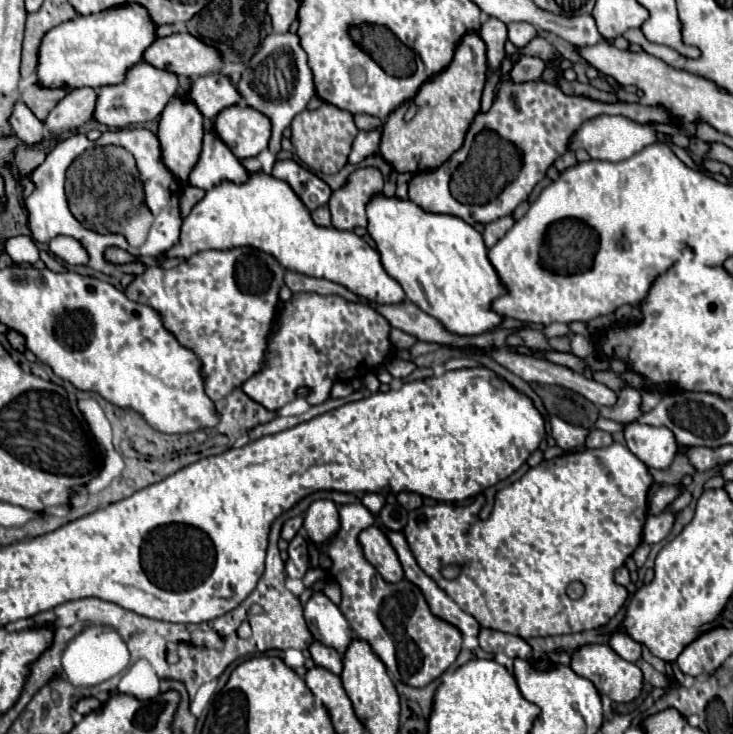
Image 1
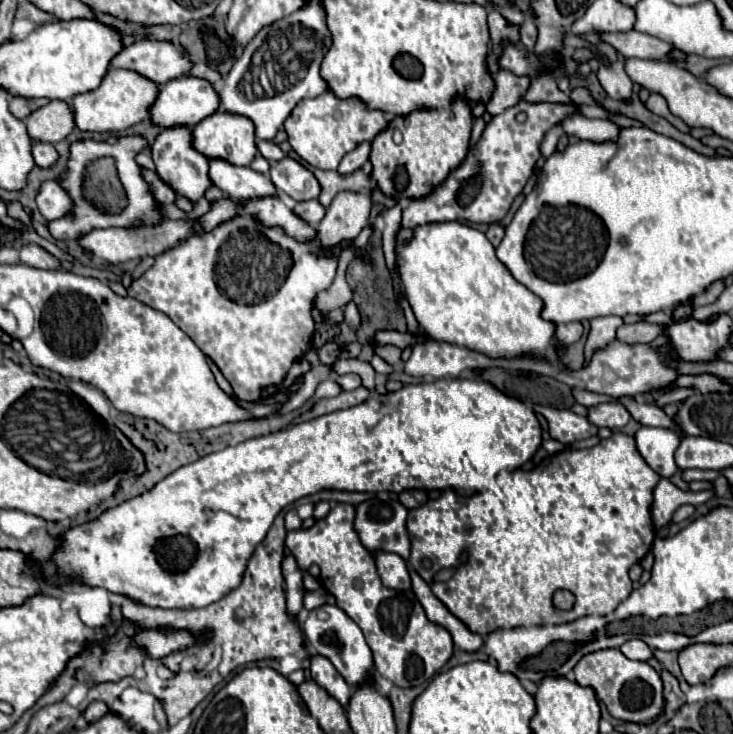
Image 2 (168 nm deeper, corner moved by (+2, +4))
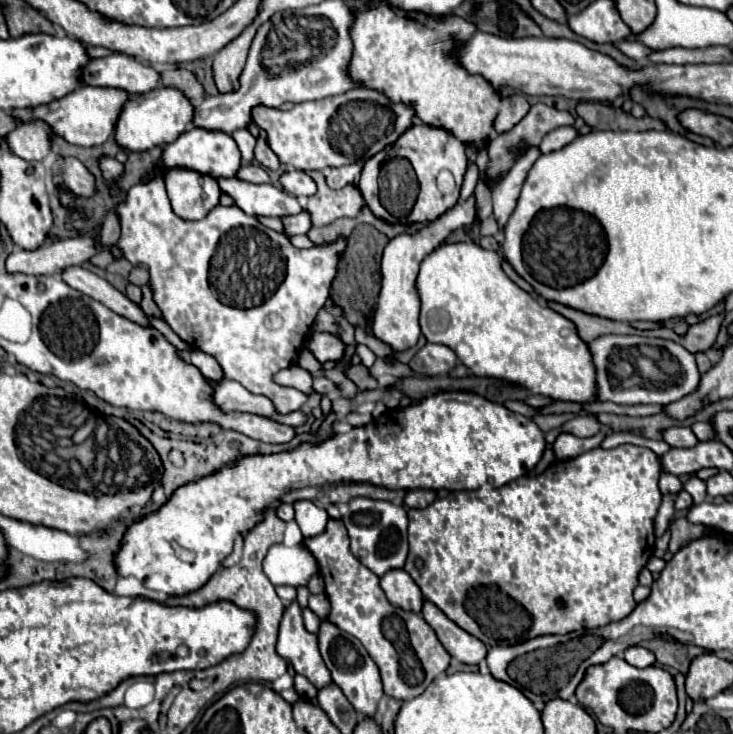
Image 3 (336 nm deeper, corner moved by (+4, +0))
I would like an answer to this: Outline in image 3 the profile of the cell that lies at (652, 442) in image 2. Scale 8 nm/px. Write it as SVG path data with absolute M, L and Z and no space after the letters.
M662 472L662 476L660 476L660 492L662 494L678 494L680 490L682 490L682 482L678 480L678 476Z

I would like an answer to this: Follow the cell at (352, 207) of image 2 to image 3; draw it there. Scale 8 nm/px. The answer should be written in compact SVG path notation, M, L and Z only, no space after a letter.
M160 176L152 182L132 186L116 210L122 222L122 236L116 246L128 262L148 266L154 302L170 328L184 342L214 356L224 370L224 378L240 382L254 394L268 396L282 414L298 410L308 396L295 388L278 386L272 378L278 370L292 366L304 348L312 322L330 294L330 284L346 240L340 238L332 244L298 250L284 234L266 228L254 216L238 210L238 206L216 206L200 222L182 220L172 212Z

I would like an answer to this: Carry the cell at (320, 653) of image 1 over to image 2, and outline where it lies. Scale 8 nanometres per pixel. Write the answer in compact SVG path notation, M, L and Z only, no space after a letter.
M314 654L310 658L310 672L312 672L312 680L316 680L330 696L334 696L342 706L348 704L354 688L348 686L344 678L340 678L340 672L332 666L332 662L328 662L328 658Z

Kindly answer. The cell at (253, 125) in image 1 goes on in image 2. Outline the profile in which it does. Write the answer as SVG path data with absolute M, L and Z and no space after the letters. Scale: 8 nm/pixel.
M218 110L212 116L204 118L204 122L198 122L194 126L194 148L208 158L224 158L230 164L248 166L258 154L256 126L252 126L252 122L248 122L248 118L240 114L228 114L226 110Z

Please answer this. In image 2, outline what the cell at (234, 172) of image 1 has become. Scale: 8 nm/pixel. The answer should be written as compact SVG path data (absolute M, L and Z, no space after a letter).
M220 158L210 160L208 176L224 194L236 200L276 194L276 188L266 174L256 172L248 166L232 166Z

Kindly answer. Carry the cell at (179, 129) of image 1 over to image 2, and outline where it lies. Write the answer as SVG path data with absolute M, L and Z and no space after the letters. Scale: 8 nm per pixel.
M172 126L168 130L162 130L152 144L152 160L156 164L160 178L178 196L186 196L192 202L196 202L200 196L204 196L206 188L212 184L208 178L208 158L204 158L204 154L200 154L192 146L192 128L190 126Z

